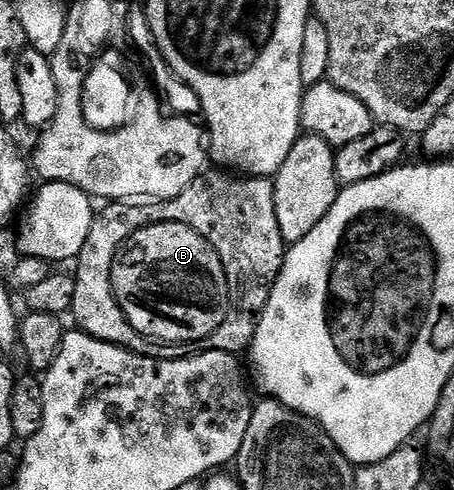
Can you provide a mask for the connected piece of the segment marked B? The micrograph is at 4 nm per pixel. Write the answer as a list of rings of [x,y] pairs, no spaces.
[[[152,223],[135,232],[113,262],[113,292],[127,321],[158,343],[198,343],[215,333],[229,316],[229,286],[223,261],[205,236],[186,223]]]

